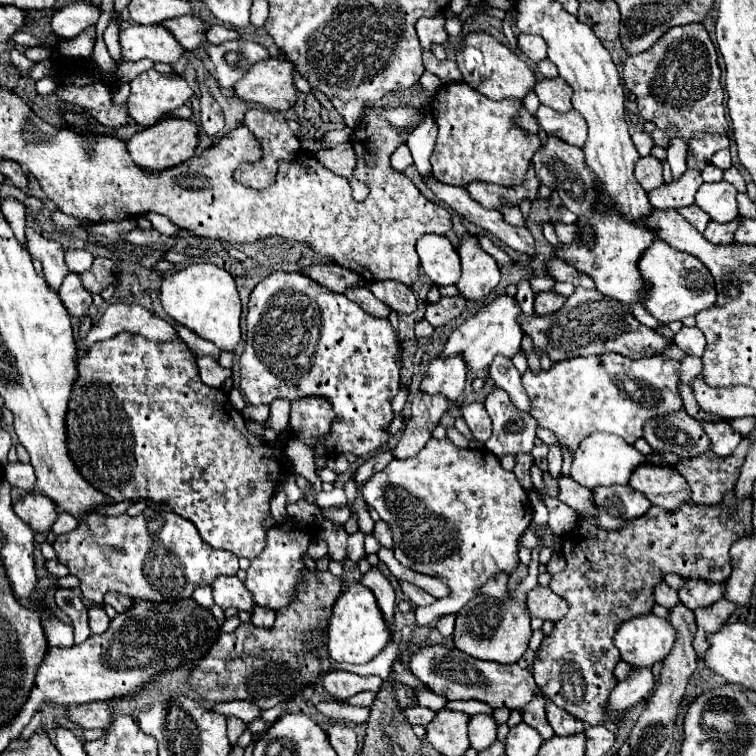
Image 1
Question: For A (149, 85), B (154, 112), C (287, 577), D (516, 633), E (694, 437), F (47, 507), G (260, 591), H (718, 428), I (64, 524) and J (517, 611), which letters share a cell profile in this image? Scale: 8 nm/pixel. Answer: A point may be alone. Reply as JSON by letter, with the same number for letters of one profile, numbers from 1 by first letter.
{"A":1,"B":1,"C":2,"D":3,"E":4,"F":5,"G":2,"H":6,"I":7,"J":3}

